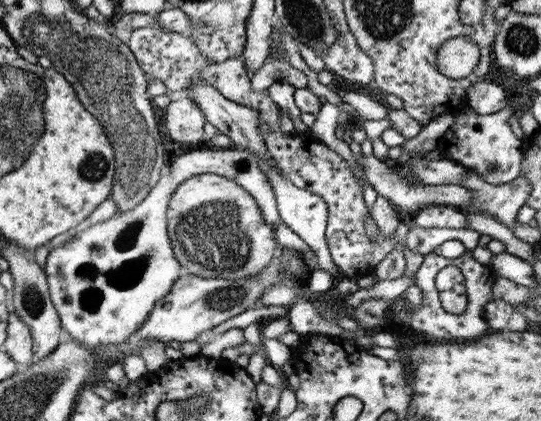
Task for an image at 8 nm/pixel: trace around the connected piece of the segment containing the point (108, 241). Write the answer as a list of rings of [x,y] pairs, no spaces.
[[[194,147],[176,156],[172,163],[168,164],[168,173],[160,173],[154,187],[146,193],[146,197],[138,205],[134,205],[134,208],[127,212],[114,214],[107,220],[76,230],[74,235],[52,249],[46,256],[43,272],[48,284],[49,299],[58,315],[62,330],[82,348],[100,350],[104,346],[118,346],[126,342],[130,334],[134,334],[142,326],[156,300],[160,300],[170,292],[172,282],[183,273],[183,270],[171,249],[165,211],[174,190],[181,182],[202,173],[212,173],[230,179],[252,195],[261,211],[261,218],[267,224],[275,225],[280,222],[272,185],[268,182],[266,173],[258,168],[256,157],[251,152],[240,148],[215,150]]]

